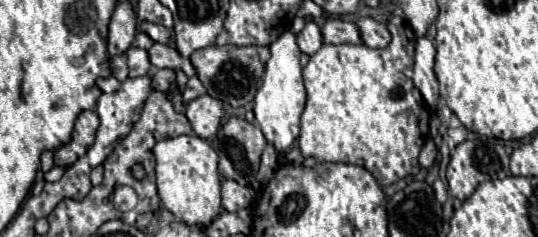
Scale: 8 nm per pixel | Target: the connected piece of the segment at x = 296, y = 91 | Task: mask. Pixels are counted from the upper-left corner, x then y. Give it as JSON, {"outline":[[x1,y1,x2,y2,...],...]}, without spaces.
{"outline":[[284,31,270,45,270,59,266,63,264,81,254,97,254,115,260,131,266,141,276,149,278,157,282,157,292,143,300,135,300,115,306,103,306,89,302,83,302,67,300,67,300,49,296,45,296,37,290,31]]}

